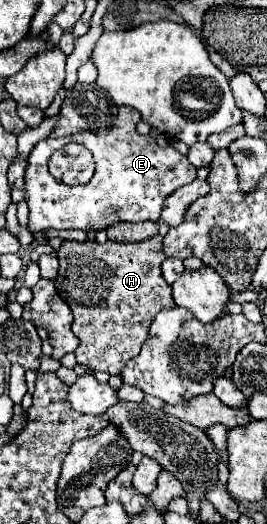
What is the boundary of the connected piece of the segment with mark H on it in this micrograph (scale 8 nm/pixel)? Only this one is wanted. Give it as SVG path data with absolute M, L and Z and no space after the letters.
M157 234L143 242L119 244L107 240L105 244L99 242L73 242L63 240L57 256L59 256L59 274L55 278L55 288L59 296L69 304L75 320L73 320L73 334L81 340L79 348L75 350L77 362L87 364L95 371L121 374L123 366L135 358L149 336L149 326L157 312L169 310L175 306L171 296L171 286L161 276L161 262L167 258L163 254L163 238Z

